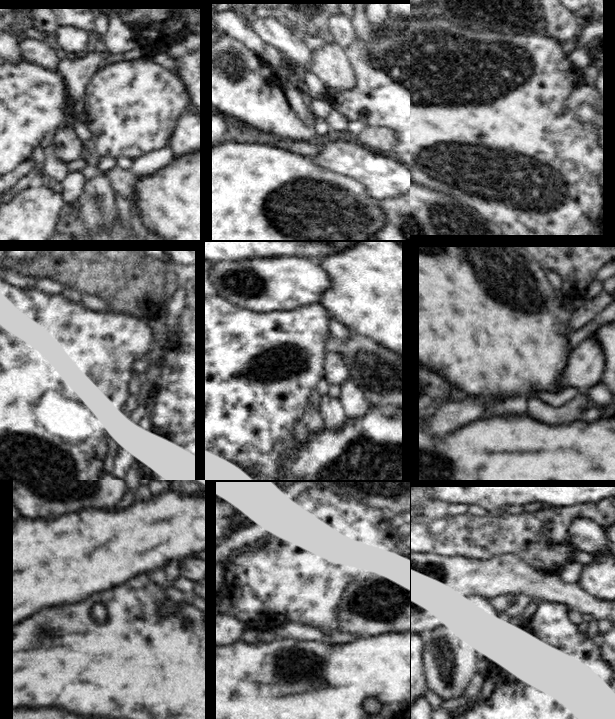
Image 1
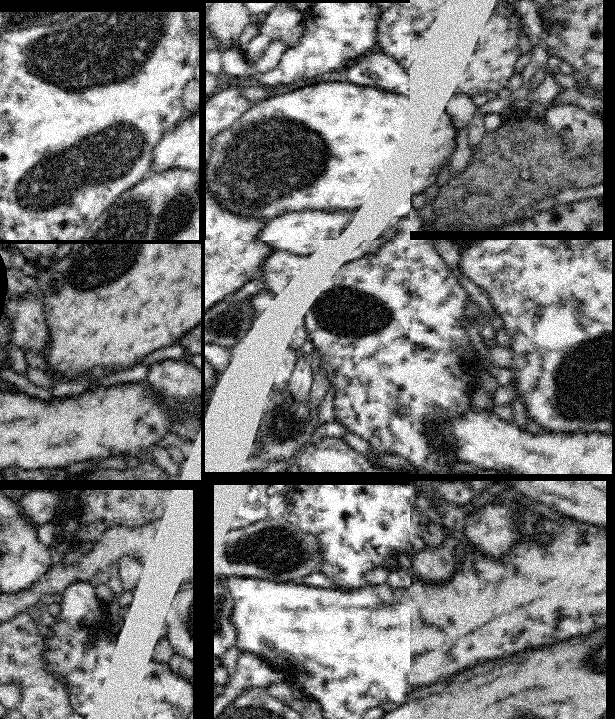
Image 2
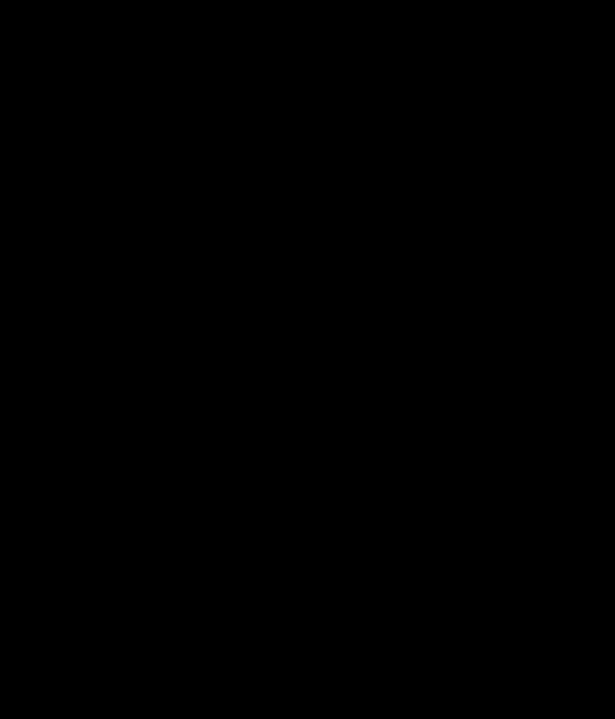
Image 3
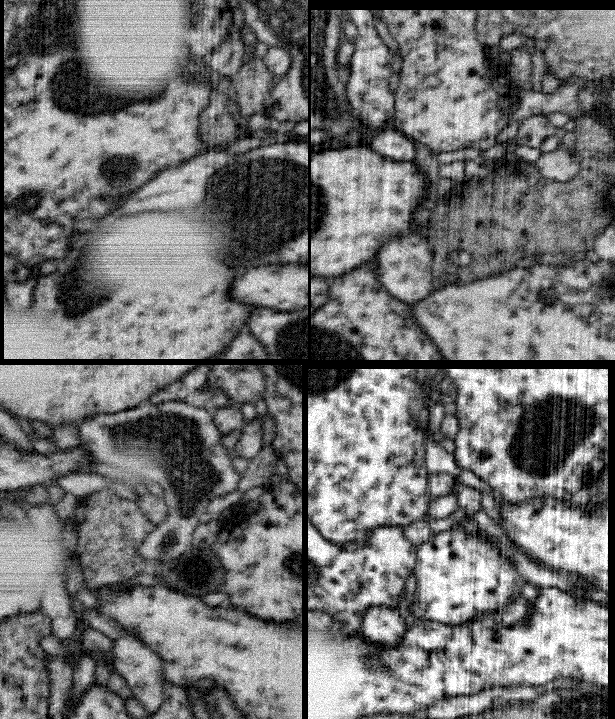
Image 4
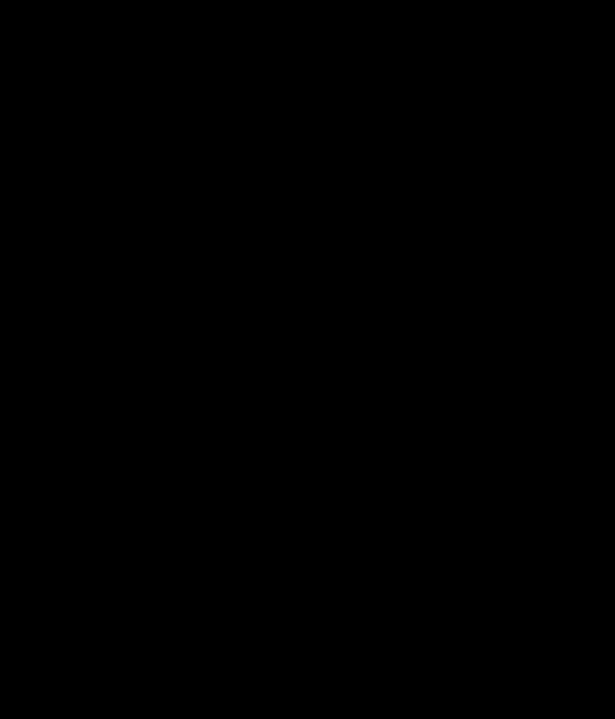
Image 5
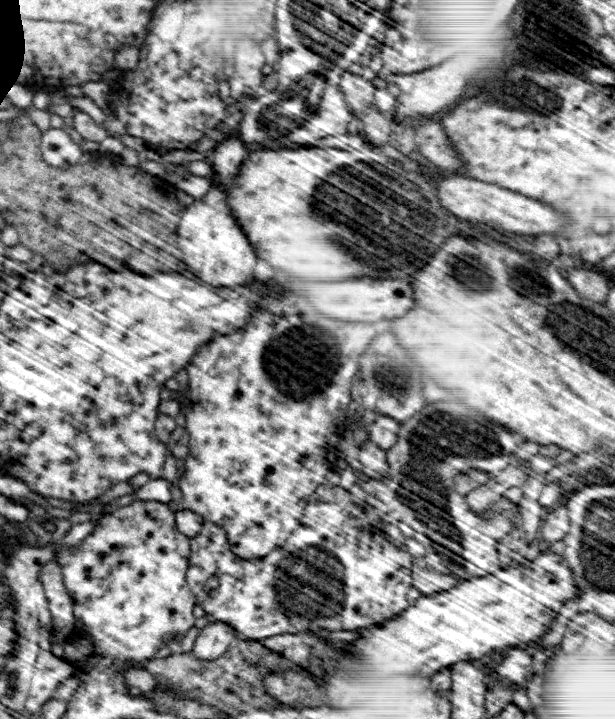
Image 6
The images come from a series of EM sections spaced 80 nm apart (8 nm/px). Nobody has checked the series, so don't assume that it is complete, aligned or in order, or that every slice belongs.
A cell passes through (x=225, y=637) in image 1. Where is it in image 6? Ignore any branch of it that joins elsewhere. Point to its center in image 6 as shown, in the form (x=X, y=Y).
(x=212, y=642)

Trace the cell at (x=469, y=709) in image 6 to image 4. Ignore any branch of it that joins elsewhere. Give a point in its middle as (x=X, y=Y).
(x=143, y=673)

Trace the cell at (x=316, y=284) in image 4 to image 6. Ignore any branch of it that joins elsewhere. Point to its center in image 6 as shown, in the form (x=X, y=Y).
(x=354, y=301)

